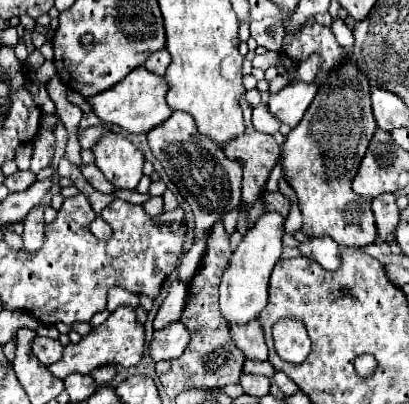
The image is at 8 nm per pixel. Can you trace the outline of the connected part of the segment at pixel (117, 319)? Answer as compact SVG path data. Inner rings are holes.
M124 305L124 307L118 307L114 313L110 313L110 317L102 325L94 327L90 335L82 337L80 343L66 345L62 359L52 363L48 369L50 373L54 373L54 377L66 379L70 373L88 375L94 367L108 365L108 363L122 365L122 367L134 367L140 363L142 353L144 353L144 325L138 323L136 311Z

